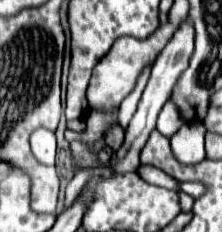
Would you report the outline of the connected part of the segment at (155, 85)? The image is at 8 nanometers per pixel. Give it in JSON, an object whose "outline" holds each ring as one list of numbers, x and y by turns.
{"outline":[[183,19,181,25,177,27,175,35,171,37,171,41,157,55,155,65,153,65,153,71,151,71,151,79,149,79,149,83,147,83,147,87,143,91,143,97,141,97,139,107,137,107,137,113,133,115,133,119,129,123,125,145,119,151,115,151,113,157,111,157,111,159,115,159,115,167,119,167,119,171,137,171,137,167,139,167,139,151,145,145,149,133,155,129,157,115,163,109,163,105,167,103,169,93,171,93,171,87,175,85,175,79,187,69,187,63,189,63,189,59,193,55,193,37,195,37,195,29,193,29,191,21,189,19]]}

